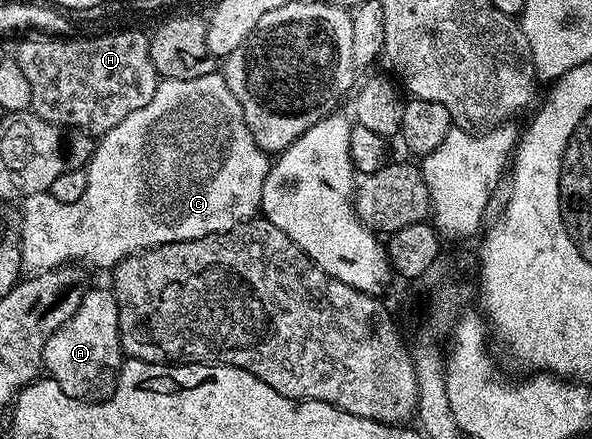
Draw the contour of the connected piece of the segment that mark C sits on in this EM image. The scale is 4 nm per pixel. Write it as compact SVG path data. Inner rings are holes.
M218 71L201 78L160 79L153 98L149 98L141 110L133 110L129 118L121 118L117 126L102 133L85 168L85 194L81 194L77 202L57 202L50 192L33 194L22 201L23 268L28 273L38 274L78 262L92 269L111 270L126 256L144 252L146 248L228 232L260 211L261 190L268 167L268 153L257 146L245 122L239 98L229 90Z

